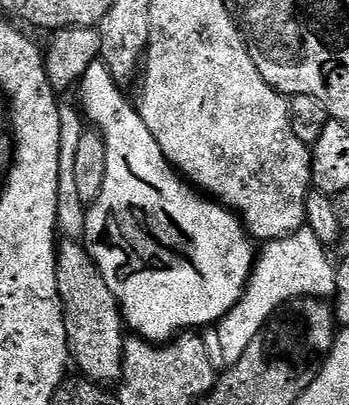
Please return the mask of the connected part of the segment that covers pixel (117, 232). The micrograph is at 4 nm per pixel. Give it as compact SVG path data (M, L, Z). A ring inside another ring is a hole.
M97 60L86 68L79 90L79 109L106 144L106 184L102 184L102 196L87 207L83 241L110 292L114 292L127 329L147 342L163 344L181 332L200 328L196 326L215 327L238 304L248 286L254 265L253 239L227 206L193 188L169 164L162 148L158 148L158 140L150 136L139 109L128 103L104 62Z

